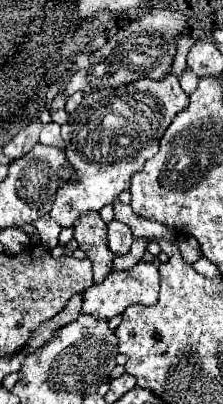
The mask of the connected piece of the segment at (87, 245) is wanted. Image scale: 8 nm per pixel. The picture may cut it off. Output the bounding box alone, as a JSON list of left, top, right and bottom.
[73,212,115,284]

